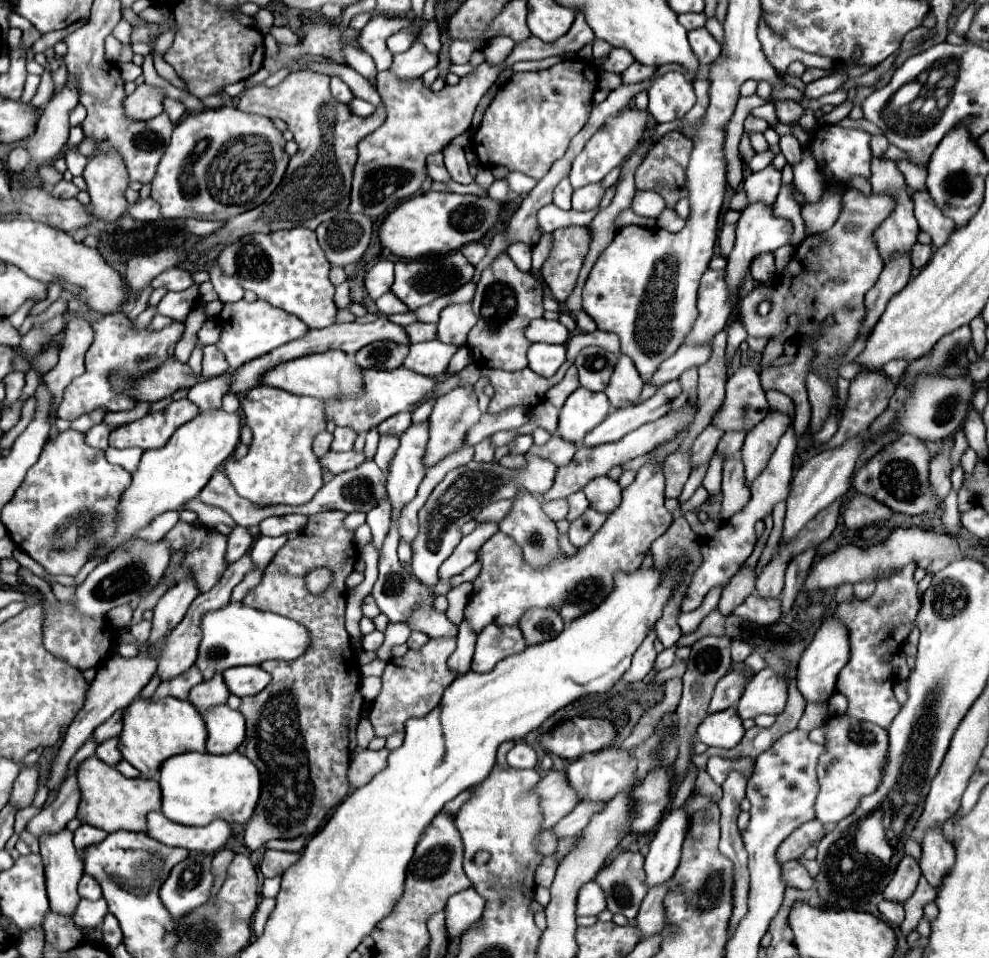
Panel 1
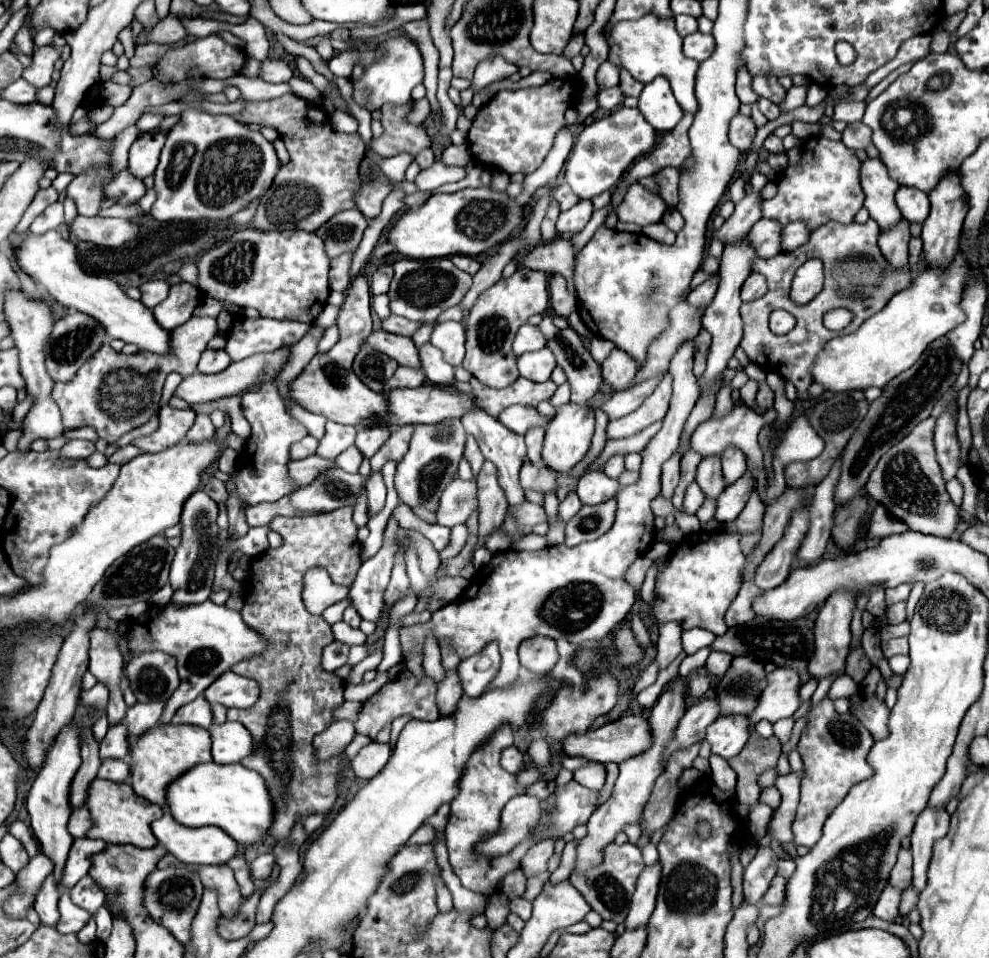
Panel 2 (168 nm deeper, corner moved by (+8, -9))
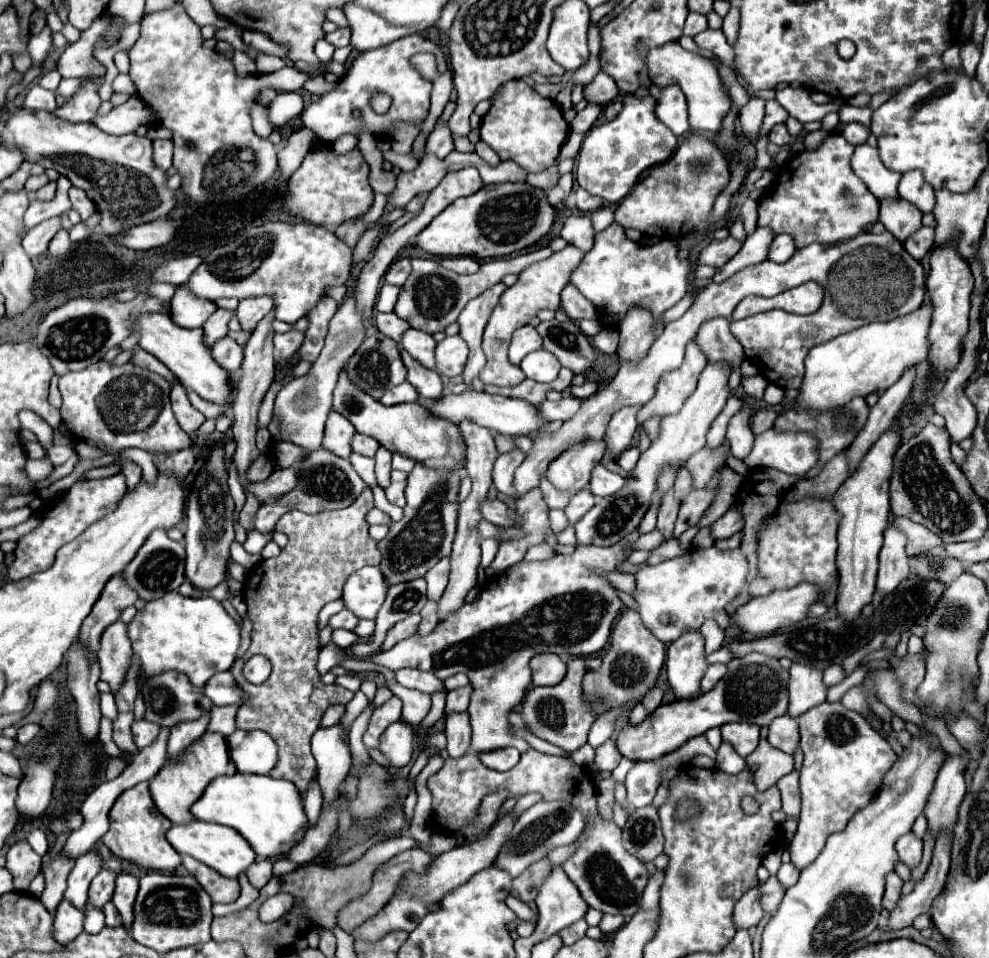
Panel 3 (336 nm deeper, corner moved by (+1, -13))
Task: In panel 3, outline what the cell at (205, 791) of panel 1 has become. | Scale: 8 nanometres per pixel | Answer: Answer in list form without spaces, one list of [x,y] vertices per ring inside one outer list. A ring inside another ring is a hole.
[[[240,772],[234,776],[214,778],[198,802],[190,806],[190,812],[196,820],[216,822],[238,830],[260,858],[286,856],[286,852],[302,840],[306,826],[302,796],[292,782]]]

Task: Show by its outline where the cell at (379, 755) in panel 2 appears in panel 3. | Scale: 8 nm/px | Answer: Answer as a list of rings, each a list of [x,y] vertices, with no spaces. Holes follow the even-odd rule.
[[[402,720],[388,726],[378,746],[378,750],[388,758],[390,766],[394,768],[402,768],[410,762],[412,748],[414,748],[414,730]]]

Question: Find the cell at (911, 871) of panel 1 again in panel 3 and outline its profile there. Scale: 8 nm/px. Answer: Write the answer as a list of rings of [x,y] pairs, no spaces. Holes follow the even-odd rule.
[[[908,832],[906,836],[902,836],[898,842],[896,842],[896,850],[898,850],[898,856],[900,860],[910,868],[918,868],[920,860],[922,860],[922,840],[918,840],[912,832]]]

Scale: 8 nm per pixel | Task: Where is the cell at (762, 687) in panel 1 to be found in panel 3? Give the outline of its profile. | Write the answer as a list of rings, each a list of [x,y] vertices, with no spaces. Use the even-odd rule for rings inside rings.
[[[804,664],[790,666],[790,702],[786,714],[792,718],[800,718],[800,714],[808,712],[812,706],[822,704],[826,700],[826,686],[822,684],[822,672]]]

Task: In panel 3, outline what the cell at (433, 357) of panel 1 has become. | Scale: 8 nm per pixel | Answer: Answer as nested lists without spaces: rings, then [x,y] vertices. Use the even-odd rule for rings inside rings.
[[[402,382],[400,386],[394,386],[392,390],[388,390],[388,394],[380,398],[380,402],[384,402],[386,406],[402,404],[402,402],[416,402],[416,400],[418,400],[418,392],[410,382]]]

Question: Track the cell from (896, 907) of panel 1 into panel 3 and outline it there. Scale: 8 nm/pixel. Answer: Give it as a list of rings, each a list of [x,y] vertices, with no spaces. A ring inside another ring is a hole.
[[[890,872],[886,876],[886,894],[884,894],[884,908],[890,912],[896,908],[896,902],[902,898],[902,880],[896,872]]]

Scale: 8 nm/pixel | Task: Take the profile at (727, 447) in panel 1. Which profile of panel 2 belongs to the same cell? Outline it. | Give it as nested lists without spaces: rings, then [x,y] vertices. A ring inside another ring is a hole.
[[[713,456],[713,458],[703,458],[699,468],[697,468],[697,484],[701,486],[705,498],[711,498],[711,500],[717,500],[719,494],[727,488],[727,482],[723,478],[723,472],[721,472],[721,460],[719,456]]]

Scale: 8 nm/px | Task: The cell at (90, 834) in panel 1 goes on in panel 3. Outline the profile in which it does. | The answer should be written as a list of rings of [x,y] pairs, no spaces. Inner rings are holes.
[[[88,852],[76,858],[74,868],[68,874],[68,888],[64,898],[70,900],[76,908],[84,908],[88,898],[88,886],[100,870],[102,870],[102,856],[98,852]]]

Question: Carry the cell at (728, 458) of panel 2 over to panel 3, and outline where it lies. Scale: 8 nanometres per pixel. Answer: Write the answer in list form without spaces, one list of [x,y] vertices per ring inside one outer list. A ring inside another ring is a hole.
[[[744,406],[742,412],[738,412],[730,424],[728,424],[728,434],[726,434],[728,442],[730,442],[730,454],[738,460],[746,460],[746,456],[752,450],[754,444],[754,434],[750,430],[750,412],[748,406]]]

